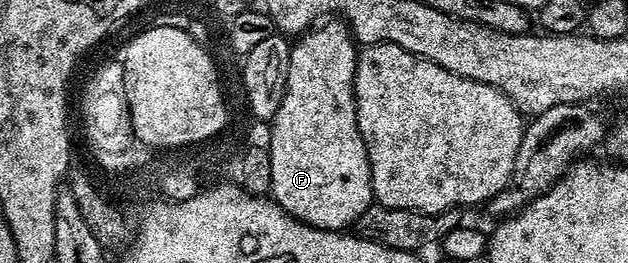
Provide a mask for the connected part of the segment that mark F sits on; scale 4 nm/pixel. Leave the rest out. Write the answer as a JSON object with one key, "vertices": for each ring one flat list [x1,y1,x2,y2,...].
{"vertices":[[327,18,316,23,298,37,299,41,291,44,291,57,287,63,287,81,281,98,281,106,277,114,269,121,271,128,271,144,269,151,272,162,272,184,270,195,276,204,280,204,290,216,303,224,311,224,315,228,332,230,347,230,354,225,355,219,373,202,371,194,371,167,367,157,367,143,359,129,359,119,355,113,355,61,357,59,357,44,351,35,351,29,339,18]]}

